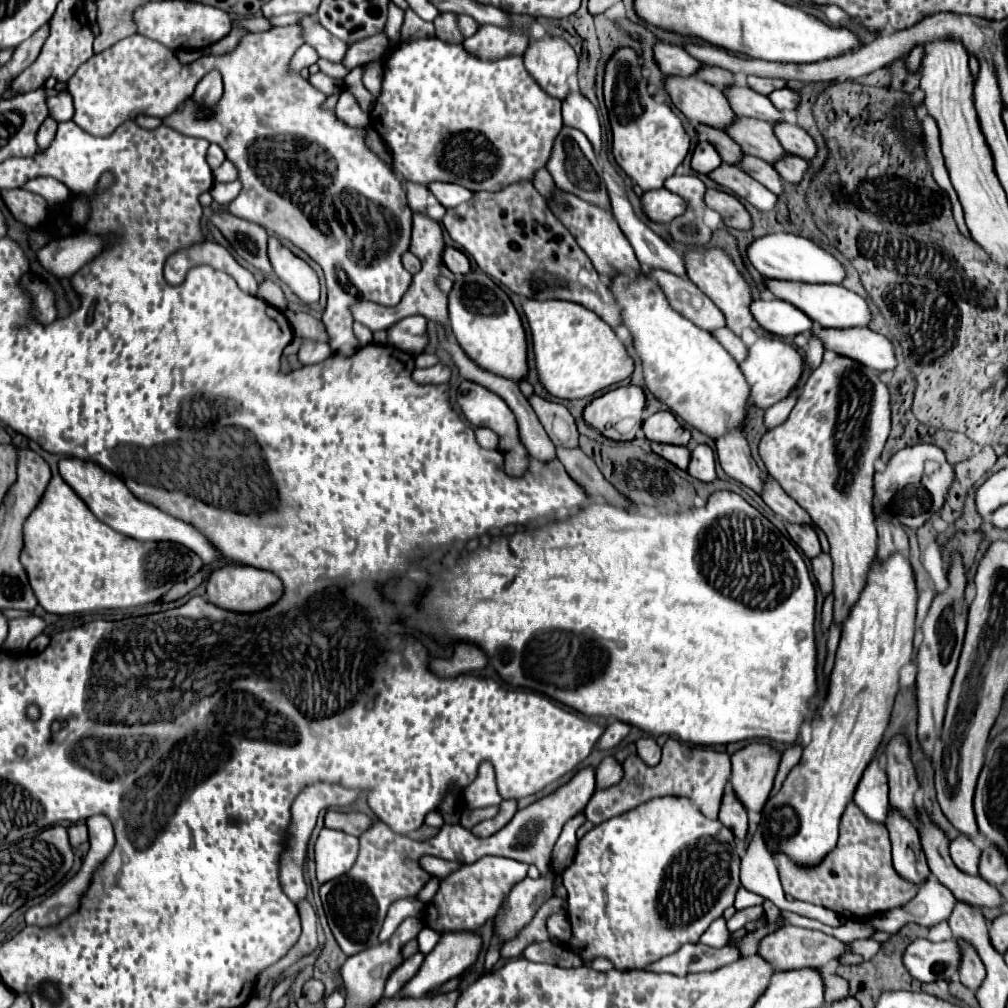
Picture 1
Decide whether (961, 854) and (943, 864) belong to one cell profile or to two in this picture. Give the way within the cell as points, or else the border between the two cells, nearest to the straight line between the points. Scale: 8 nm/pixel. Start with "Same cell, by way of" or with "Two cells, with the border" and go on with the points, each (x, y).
Two cells, with the border (950, 840), (949, 851), (951, 854), (951, 859), (953, 859), (955, 865), (961, 871), (964, 871), (966, 874), (979, 876)

